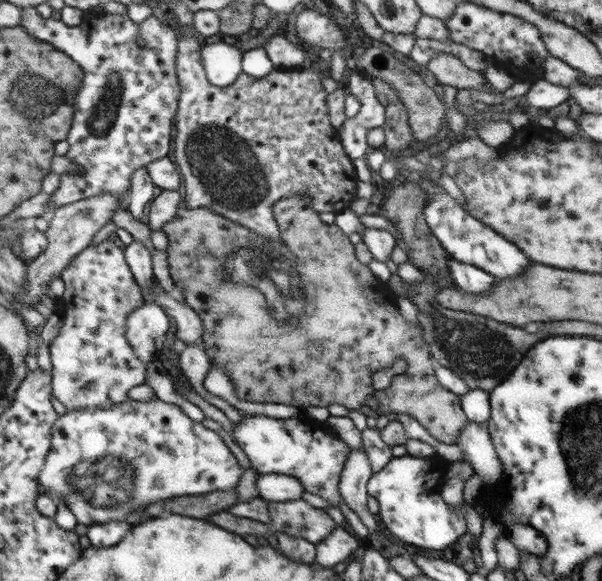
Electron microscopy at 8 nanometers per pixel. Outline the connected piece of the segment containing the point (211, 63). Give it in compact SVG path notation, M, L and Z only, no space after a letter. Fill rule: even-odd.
M225 41L204 44L201 54L208 81L226 88L236 84L242 73L243 53L239 47Z

